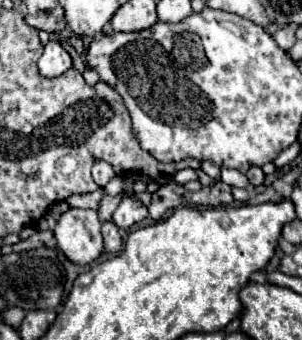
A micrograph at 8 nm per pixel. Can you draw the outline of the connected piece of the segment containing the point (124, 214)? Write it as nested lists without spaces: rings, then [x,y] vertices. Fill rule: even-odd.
[[[124,195],[116,211],[112,213],[112,221],[122,229],[128,229],[134,223],[140,223],[144,217],[148,217],[148,209],[142,205],[142,201],[138,201],[132,195]]]

